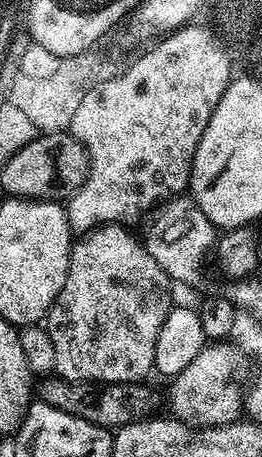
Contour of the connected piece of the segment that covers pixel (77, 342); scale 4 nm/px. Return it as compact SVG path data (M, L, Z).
M103 224L94 228L91 232L84 233L72 245L66 281L47 315L47 327L51 334L51 342L55 345L55 362L57 363L55 372L56 375L62 376L64 380L88 380L91 384L135 384L144 381L146 379L145 375L154 371L155 342L159 339L159 329L163 327L163 322L167 322L167 314L169 309L174 307L175 300L169 293L171 279L168 274L148 253L144 243L138 237L136 240L129 231L128 227L119 224Z

